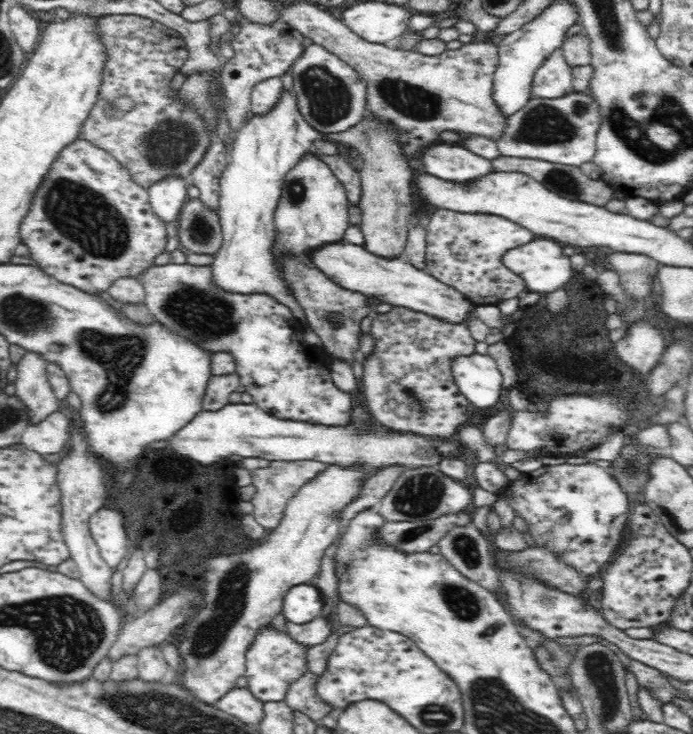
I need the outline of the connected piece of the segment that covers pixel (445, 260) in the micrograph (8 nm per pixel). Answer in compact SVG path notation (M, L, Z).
M432 208L424 225L427 229L427 272L458 289L475 305L498 305L526 291L524 279L502 264L501 256L504 250L536 240L538 236L532 231L503 216L454 212L444 208Z

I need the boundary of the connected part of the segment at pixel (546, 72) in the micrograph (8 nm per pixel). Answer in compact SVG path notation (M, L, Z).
M561 47L538 68L531 94L540 99L557 99L574 91L572 80L573 67L566 61Z

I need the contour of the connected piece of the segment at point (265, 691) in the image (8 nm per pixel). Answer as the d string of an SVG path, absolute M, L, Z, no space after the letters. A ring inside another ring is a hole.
M272 623L262 625L245 655L247 688L252 691L254 698L263 703L284 701L288 696L290 684L298 682L309 672L308 650L310 648L311 646L294 639L286 629L280 630Z

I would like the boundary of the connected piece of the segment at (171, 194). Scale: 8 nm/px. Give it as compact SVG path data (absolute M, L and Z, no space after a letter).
M167 179L152 186L148 193L154 214L165 224L176 222L189 196L187 189L188 182L184 179Z

